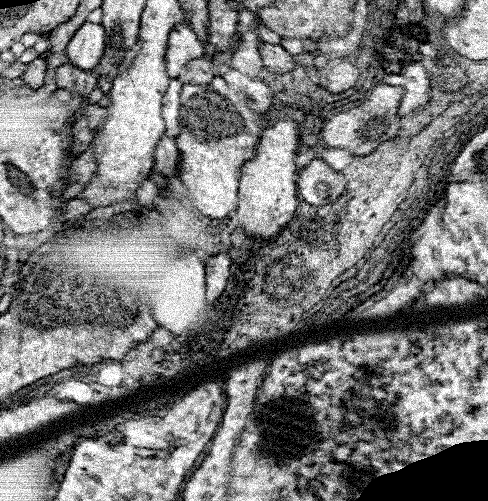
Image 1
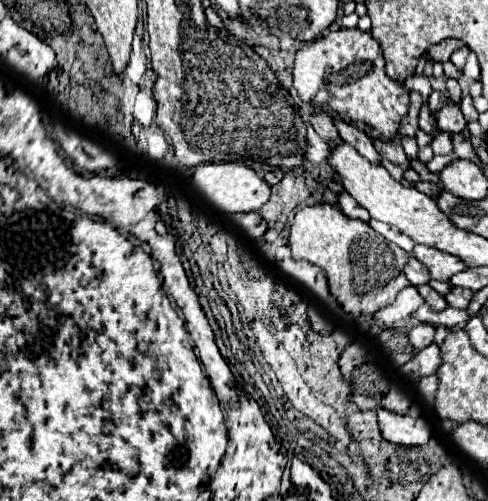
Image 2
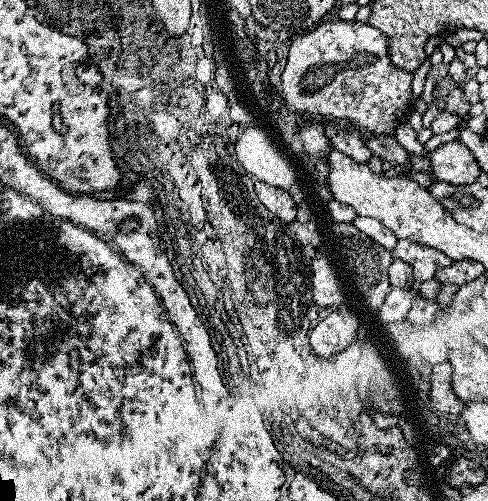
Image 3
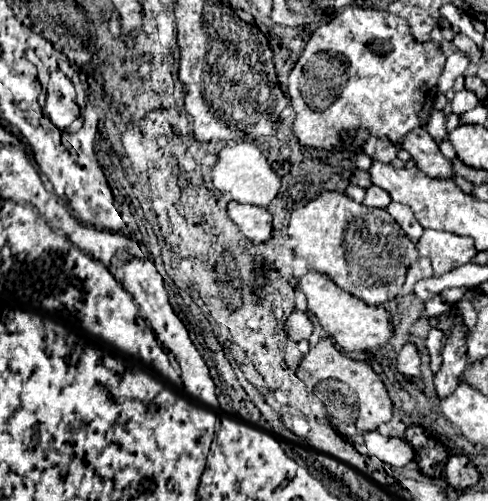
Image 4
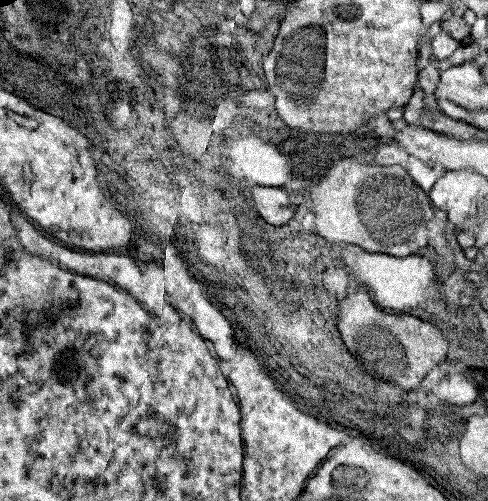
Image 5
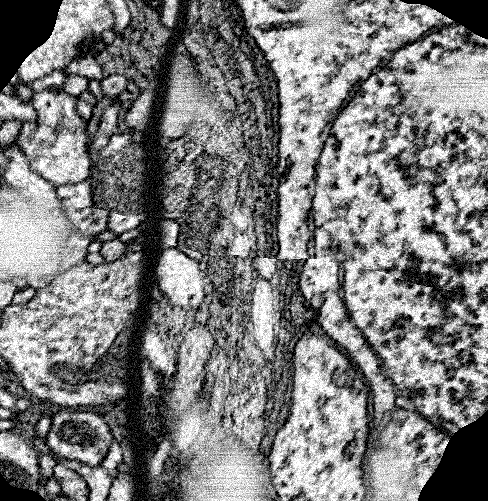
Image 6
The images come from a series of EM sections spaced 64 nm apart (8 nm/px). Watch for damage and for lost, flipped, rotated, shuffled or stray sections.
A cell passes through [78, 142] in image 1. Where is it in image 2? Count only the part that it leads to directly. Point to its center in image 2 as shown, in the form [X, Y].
[393, 151]

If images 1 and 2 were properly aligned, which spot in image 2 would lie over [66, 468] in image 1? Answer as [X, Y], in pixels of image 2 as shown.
[31, 32]

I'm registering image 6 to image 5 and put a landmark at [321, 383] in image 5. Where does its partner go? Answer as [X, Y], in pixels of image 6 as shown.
[244, 88]

